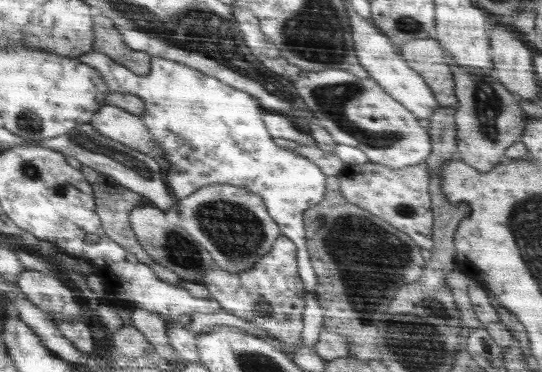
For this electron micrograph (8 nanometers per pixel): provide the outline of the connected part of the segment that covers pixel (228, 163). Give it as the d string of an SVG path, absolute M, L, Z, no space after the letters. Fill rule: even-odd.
M93 52L82 57L78 57L81 63L88 64L94 66L96 71L100 71L102 73L102 79L106 81L106 85L110 87L110 89L114 92L128 92L134 93L142 97L142 99L146 100L147 108L149 111L142 115L146 125L149 125L149 128L153 131L154 134L154 145L162 151L162 159L165 159L169 166L166 167L166 178L168 181L168 187L171 191L171 194L178 200L183 197L189 196L191 193L197 191L197 189L203 188L205 185L210 184L219 184L225 183L230 185L235 185L238 187L243 187L244 189L253 191L254 193L260 194L263 199L266 207L268 207L268 213L270 217L273 217L275 222L278 222L278 225L282 228L282 235L289 237L297 247L297 272L301 277L304 290L308 292L314 293L316 290L316 285L321 281L316 275L313 267L311 265L311 259L309 256L308 250L308 235L305 233L305 222L304 222L304 213L308 211L308 209L312 208L313 205L320 204L321 201L325 197L325 192L327 190L328 177L326 174L312 161L308 161L308 159L296 155L296 153L292 150L282 149L278 147L275 143L272 143L272 139L270 139L270 134L268 129L264 129L264 125L262 125L262 119L260 119L260 113L262 113L262 108L260 107L261 102L257 100L256 97L250 97L249 93L244 93L241 90L234 89L233 86L226 85L226 83L220 83L217 78L211 77L208 74L201 73L200 70L193 69L192 66L183 64L182 62L172 61L168 58L163 58L160 56L153 57L153 72L149 75L136 75L133 74L132 70L127 69L127 65L122 65L122 62L115 60L112 56L106 55L106 53L98 53Z

